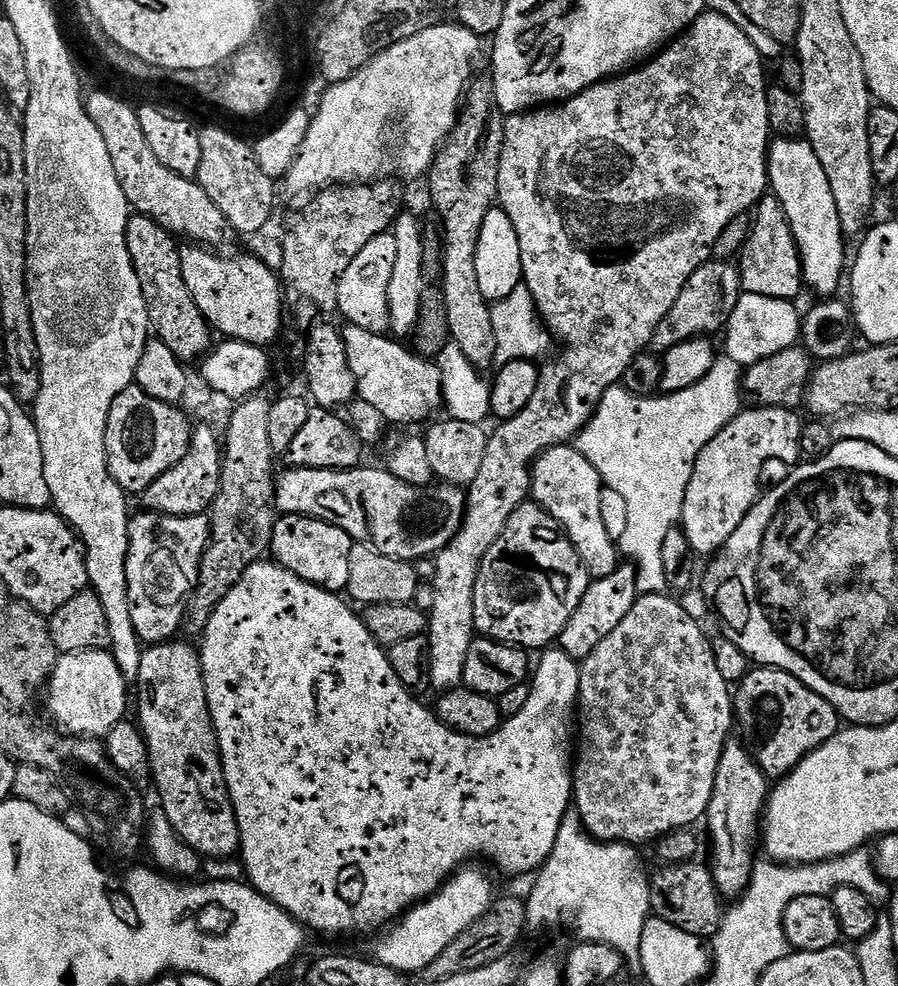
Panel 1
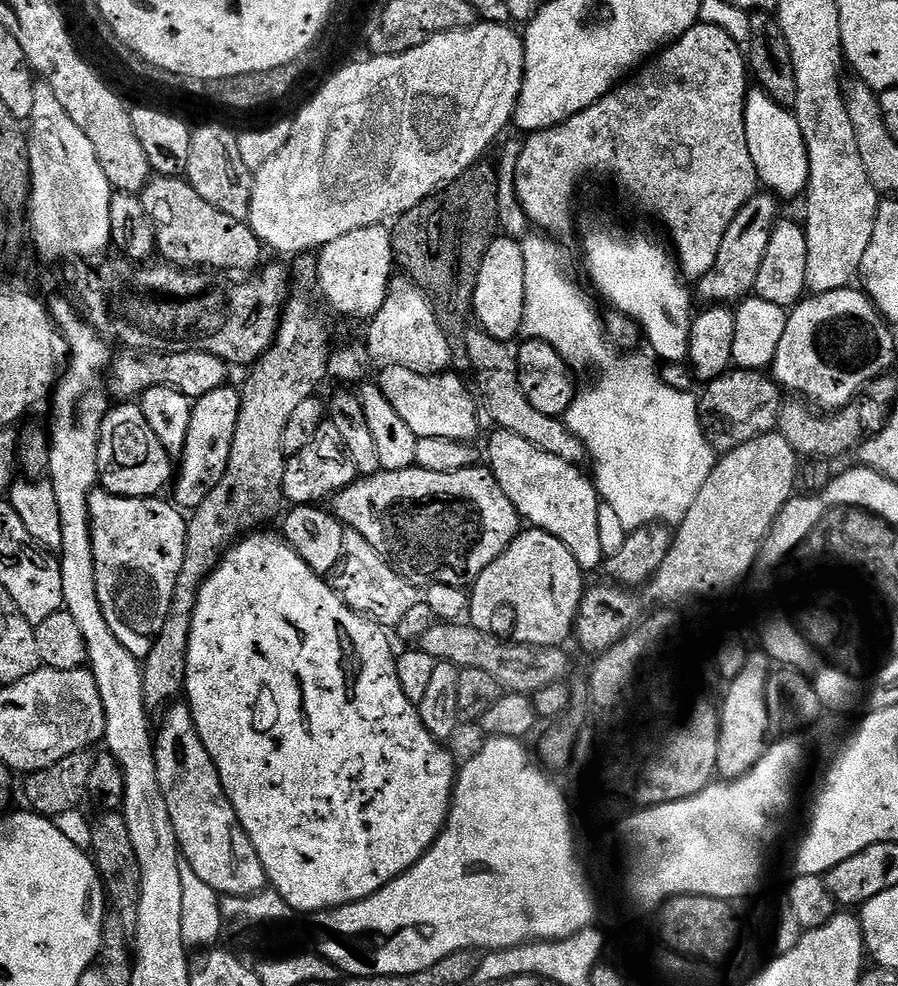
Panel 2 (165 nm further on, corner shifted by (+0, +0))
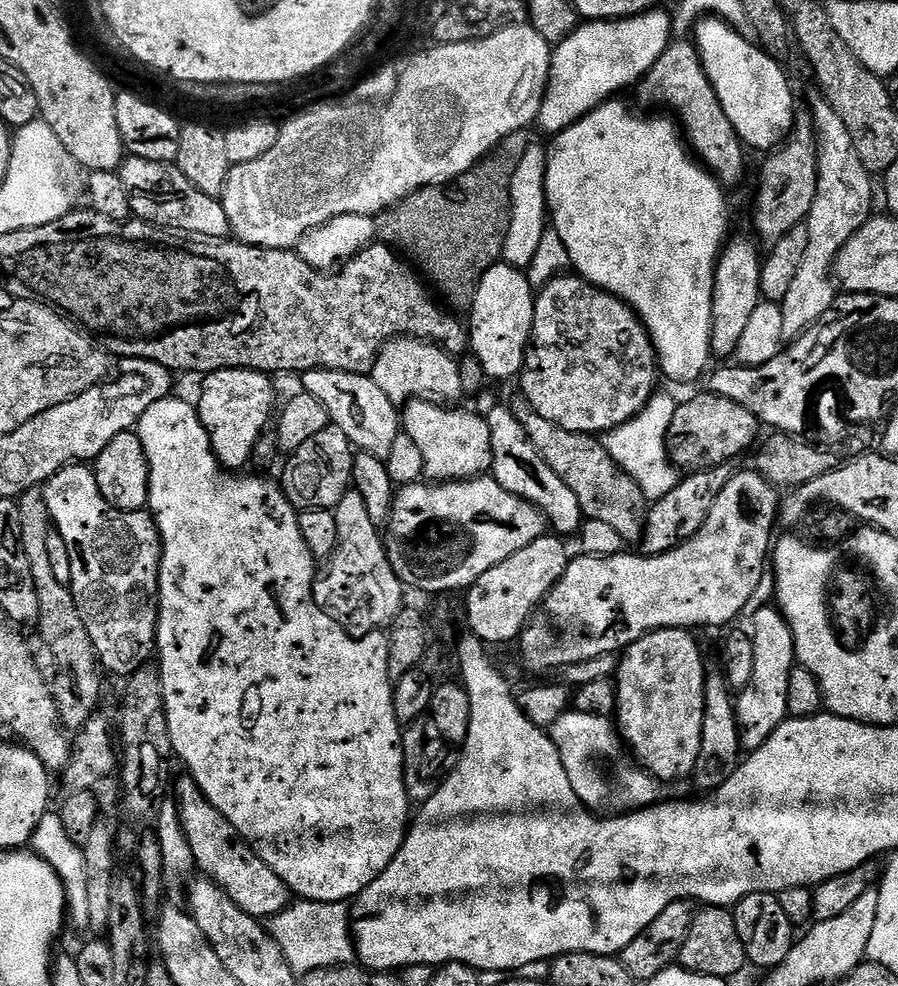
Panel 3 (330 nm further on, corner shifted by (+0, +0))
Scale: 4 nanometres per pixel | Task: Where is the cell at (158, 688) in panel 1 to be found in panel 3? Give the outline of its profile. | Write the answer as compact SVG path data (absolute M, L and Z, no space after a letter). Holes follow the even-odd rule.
M181 775L180 781L175 781L170 796L176 803L178 818L181 820L182 830L186 840L190 844L195 867L203 873L207 879L213 880L222 891L230 894L232 901L246 914L257 918L276 916L290 903L290 893L286 882L254 854L254 850L230 826L228 819L223 816L202 794L198 782L190 775ZM176 788L176 789L175 789Z

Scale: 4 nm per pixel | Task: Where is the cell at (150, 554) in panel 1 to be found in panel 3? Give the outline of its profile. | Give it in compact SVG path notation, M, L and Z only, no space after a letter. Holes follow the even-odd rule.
M87 463L67 464L42 486L54 531L70 550L72 597L105 673L127 678L153 659L160 613L160 531L152 513L110 508Z

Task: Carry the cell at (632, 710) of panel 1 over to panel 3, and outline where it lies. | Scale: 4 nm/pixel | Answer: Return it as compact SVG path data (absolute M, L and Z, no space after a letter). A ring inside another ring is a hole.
M660 628L623 649L616 666L614 723L621 741L639 767L665 782L687 781L693 775L701 749L706 671L704 672L704 656L700 653L700 644L692 636L695 635L686 628Z

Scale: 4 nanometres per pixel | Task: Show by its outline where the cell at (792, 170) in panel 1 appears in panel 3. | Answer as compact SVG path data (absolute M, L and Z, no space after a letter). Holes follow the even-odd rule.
M706 15L696 21L694 43L704 64L706 74L726 110L726 118L749 149L775 150L792 132L798 105L792 101L792 88L783 72L781 61L768 55L759 43L743 36L736 27L715 15Z

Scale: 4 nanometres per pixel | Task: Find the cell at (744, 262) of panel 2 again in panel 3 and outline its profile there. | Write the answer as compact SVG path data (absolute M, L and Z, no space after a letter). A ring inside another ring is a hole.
M800 110L792 123L792 132L784 143L775 149L761 166L760 185L756 188L756 213L752 224L756 227L754 236L765 249L778 246L794 226L807 221L818 194L818 154L816 153L816 127L811 111Z

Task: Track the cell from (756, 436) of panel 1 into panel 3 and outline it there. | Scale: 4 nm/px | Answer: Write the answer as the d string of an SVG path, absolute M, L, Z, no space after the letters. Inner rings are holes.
M749 470L749 472L739 472L737 471L731 478L726 482L726 486L722 486L722 490L719 494L716 495L715 500L712 501L712 505L710 506L710 514L706 518L706 522L702 522L702 530L698 530L694 535L691 536L688 540L681 540L680 544L677 548L671 548L668 552L663 552L660 556L646 556L643 554L637 554L637 556L628 556L629 554L621 554L619 556L586 556L583 554L577 555L578 558L569 559L568 565L566 566L566 570L562 574L562 578L559 582L550 591L548 592L548 597L544 599L543 604L540 605L539 608L536 609L535 612L532 613L529 621L524 626L524 631L520 633L518 637L518 645L520 644L520 652L524 655L524 664L529 668L532 672L540 672L543 668L557 668L557 670L563 670L569 668L571 664L577 664L578 662L586 662L586 658L598 658L598 654L606 654L607 652L619 653L621 650L630 647L634 642L638 642L638 638L642 638L646 634L650 634L651 632L657 632L660 628L686 628L689 630L697 630L696 628L720 628L723 624L728 624L732 619L735 618L736 615L739 614L740 611L743 610L744 607L747 606L748 603L751 602L752 599L756 596L756 591L760 588L760 583L764 580L764 568L766 572L766 565L770 560L770 549L774 544L774 535L772 536L772 527L777 527L778 524L778 513L780 510L780 505L782 503L781 497L778 495L778 489L775 484L771 484L767 478L761 474L761 472L757 472L755 470Z

